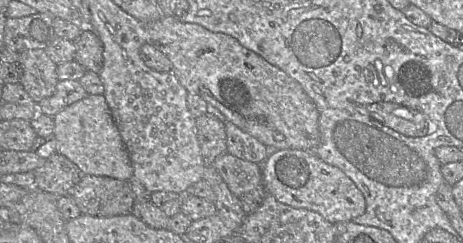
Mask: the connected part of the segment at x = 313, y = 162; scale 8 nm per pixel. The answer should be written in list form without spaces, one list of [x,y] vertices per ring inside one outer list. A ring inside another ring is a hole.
[[[298,149],[278,150],[262,165],[264,187],[277,201],[294,208],[319,213],[335,224],[353,221],[366,211],[366,201],[354,182],[339,168],[321,160],[313,152]]]

